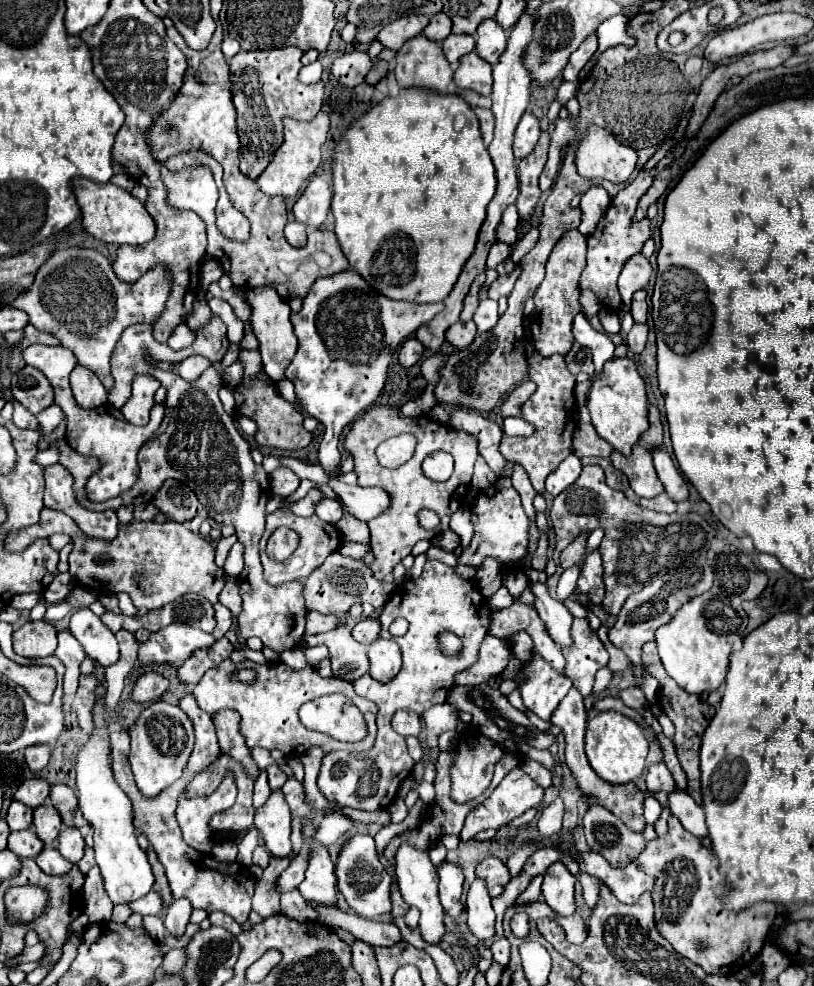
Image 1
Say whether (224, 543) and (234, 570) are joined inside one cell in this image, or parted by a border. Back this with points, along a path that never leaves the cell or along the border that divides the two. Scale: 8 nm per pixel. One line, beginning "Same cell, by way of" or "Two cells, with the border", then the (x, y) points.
Two cells, with the border (222, 568), (224, 567), (226, 558), (228, 557), (228, 554), (230, 553), (232, 546), (234, 546), (234, 544), (238, 541)

